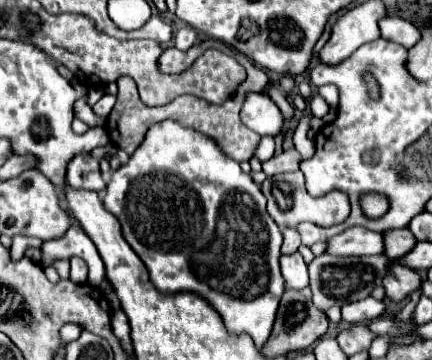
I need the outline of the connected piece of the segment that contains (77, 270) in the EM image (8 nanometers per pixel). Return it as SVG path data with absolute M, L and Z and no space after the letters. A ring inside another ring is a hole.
M72 257L70 259L70 271L72 271L72 281L74 283L84 283L86 281L86 275L88 275L88 269L86 269L86 263L80 259L80 257Z

